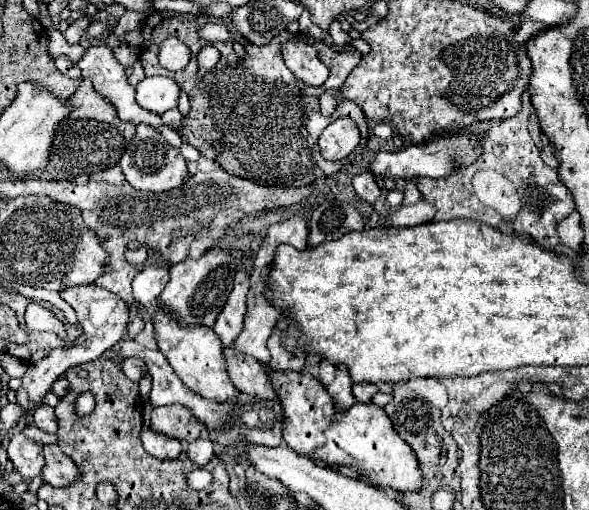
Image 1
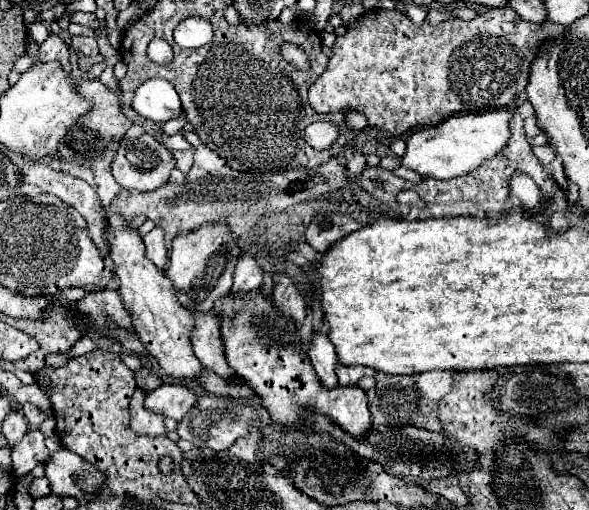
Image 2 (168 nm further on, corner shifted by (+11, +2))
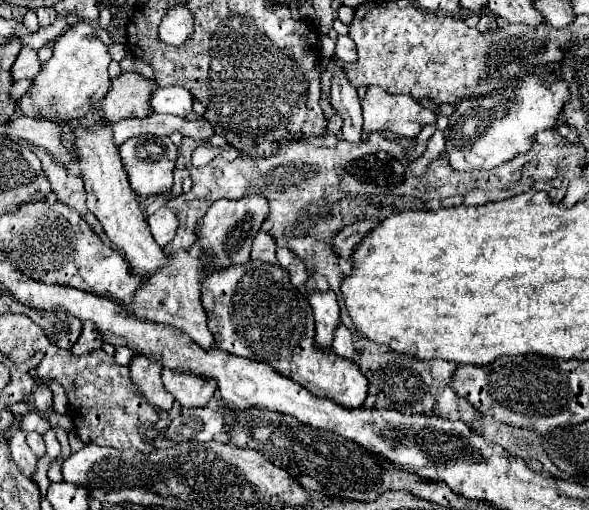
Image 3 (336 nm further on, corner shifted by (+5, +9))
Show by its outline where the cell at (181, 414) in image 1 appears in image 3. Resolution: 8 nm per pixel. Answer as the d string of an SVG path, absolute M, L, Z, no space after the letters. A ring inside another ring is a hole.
M168 368L162 372L162 380L164 380L166 390L184 408L206 406L216 392L214 380L206 380L206 378L194 376L194 374L180 374L180 372L174 372Z

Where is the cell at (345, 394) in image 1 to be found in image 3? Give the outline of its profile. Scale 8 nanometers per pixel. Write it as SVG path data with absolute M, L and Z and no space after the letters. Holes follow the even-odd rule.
M310 292L308 302L316 320L316 346L330 350L334 340L334 330L340 324L338 300L334 292Z

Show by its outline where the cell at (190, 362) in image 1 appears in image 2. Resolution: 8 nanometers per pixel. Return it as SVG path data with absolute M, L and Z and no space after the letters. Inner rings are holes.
M106 223L102 239L106 241L110 249L110 259L114 261L114 273L118 277L118 291L122 295L124 307L130 311L134 321L134 331L140 335L140 341L144 343L146 351L156 357L162 371L166 375L172 375L176 379L194 379L202 373L202 363L192 355L190 345L190 329L194 325L192 313L180 303L176 303L176 293L172 291L172 281L166 279L164 271L160 271L144 251L142 237L138 229L132 229L130 225L124 225L120 229L114 229L110 223Z

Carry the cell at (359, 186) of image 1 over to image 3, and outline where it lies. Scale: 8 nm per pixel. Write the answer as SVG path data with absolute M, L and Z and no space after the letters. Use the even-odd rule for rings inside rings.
M336 68L330 94L332 94L332 106L344 118L342 138L352 144L362 144L362 108L358 102L358 94L350 86L346 74L340 68Z

